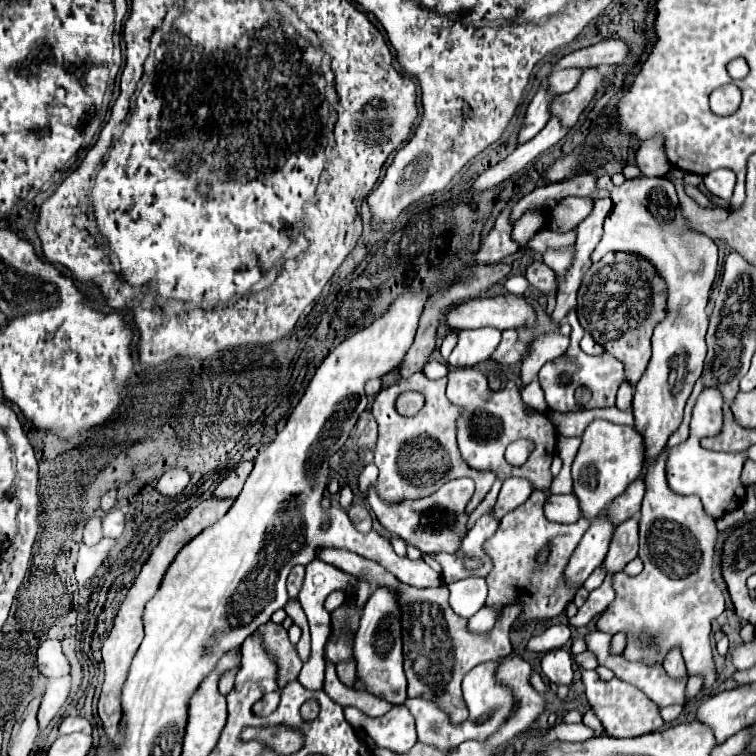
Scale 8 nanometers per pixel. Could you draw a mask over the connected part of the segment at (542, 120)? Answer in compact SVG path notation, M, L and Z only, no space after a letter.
M541 84L539 92L535 94L535 98L531 100L531 104L527 108L527 114L523 118L523 124L521 124L521 130L517 136L517 144L529 142L533 136L537 136L545 128L545 124L549 120L549 104L553 100L555 100L555 96L547 94L547 84Z

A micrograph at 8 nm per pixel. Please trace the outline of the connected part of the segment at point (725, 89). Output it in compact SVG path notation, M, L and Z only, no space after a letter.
M725 84L711 94L711 110L719 116L729 116L739 108L741 90L735 84Z

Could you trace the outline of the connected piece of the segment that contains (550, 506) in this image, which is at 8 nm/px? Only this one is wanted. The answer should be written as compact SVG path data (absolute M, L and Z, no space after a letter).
M551 494L547 498L543 510L545 510L547 520L559 522L559 524L571 524L571 522L577 522L581 518L579 500L575 498L575 494L567 494L567 496Z

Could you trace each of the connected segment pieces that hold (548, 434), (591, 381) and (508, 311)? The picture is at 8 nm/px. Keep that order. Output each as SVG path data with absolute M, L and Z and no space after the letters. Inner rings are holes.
M475 366L475 368L453 368L449 372L449 384L447 384L447 398L459 406L463 412L457 420L457 442L463 460L481 472L493 472L497 480L507 480L507 478L525 478L531 482L533 490L547 490L551 486L551 460L553 460L553 450L555 450L555 440L557 432L555 426L549 422L547 416L543 414L525 414L525 404L521 396L513 390L499 390L493 392L487 386L487 376ZM519 438L531 438L537 446L531 458L523 466L511 466L505 460L505 448L513 440Z
M571 310L566 316L566 321L571 326L570 344L567 352L557 360L547 362L539 370L539 384L545 392L547 408L553 412L575 412L575 410L589 410L589 408L611 408L615 406L615 394L625 378L623 362L615 356L603 352L599 356L589 356L579 348L579 341L584 335L576 310Z
M515 294L475 298L447 310L445 324L453 332L483 326L493 326L497 330L535 326L535 310L521 296Z

